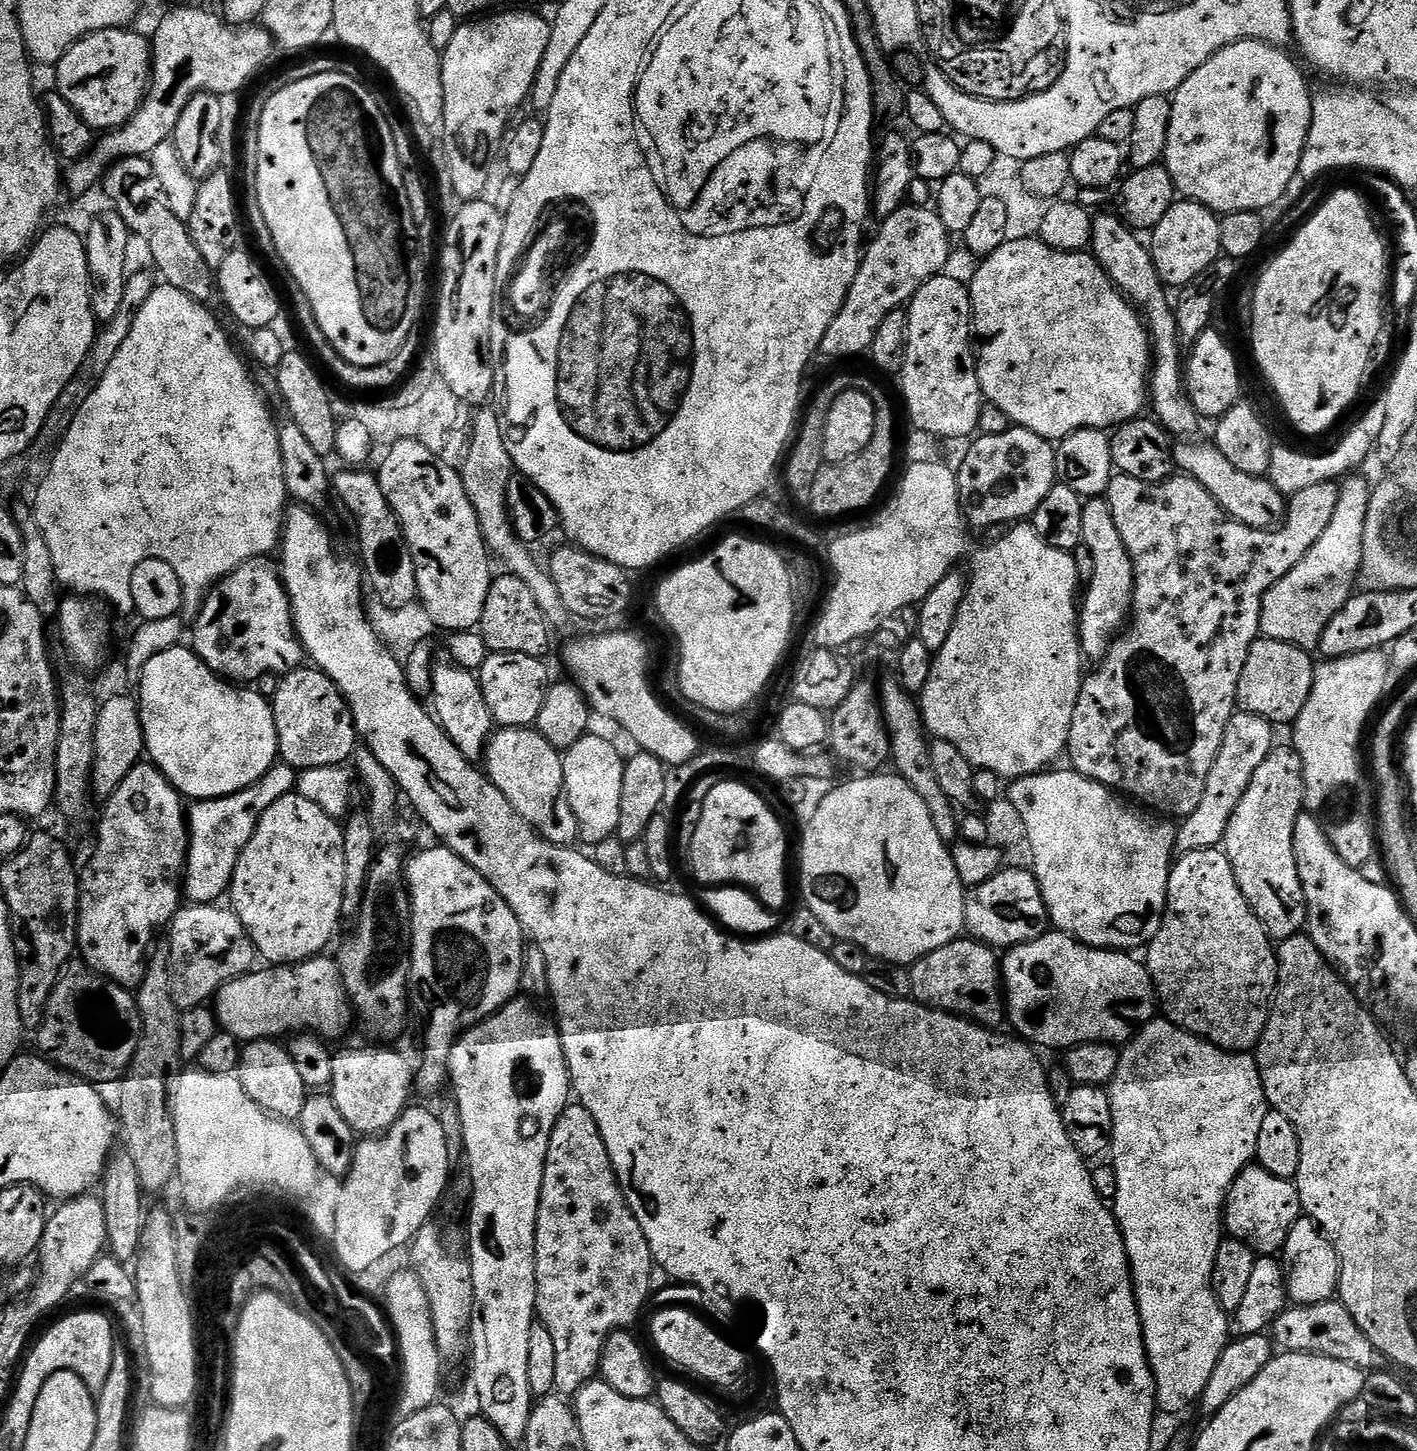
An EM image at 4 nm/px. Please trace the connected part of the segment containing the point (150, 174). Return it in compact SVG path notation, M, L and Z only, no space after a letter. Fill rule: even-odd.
M127 156L108 165L102 176L102 189L108 195L111 207L128 227L129 233L136 236L148 247L156 268L165 285L182 290L188 296L201 302L208 302L214 296L214 272L198 254L194 238L190 238L188 225L170 210L164 201L160 183L154 174L151 159L146 156Z

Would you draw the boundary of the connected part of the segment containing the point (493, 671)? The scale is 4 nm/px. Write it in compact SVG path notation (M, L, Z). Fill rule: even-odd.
M493 652L487 656L484 664L478 669L478 679L482 686L482 694L486 698L486 706L490 710L493 721L500 728L526 728L535 725L538 710L542 708L544 701L544 693L550 684L548 668L544 663L545 661L539 656Z

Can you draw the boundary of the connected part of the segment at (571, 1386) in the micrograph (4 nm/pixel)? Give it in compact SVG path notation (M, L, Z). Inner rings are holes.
M578 1102L569 1103L554 1122L550 1134L534 1242L536 1316L539 1323L550 1330L550 1338L554 1338L557 1389L574 1394L597 1375L605 1340L611 1332L631 1329L644 1303L650 1299L647 1287L653 1265L648 1239L642 1234L642 1226L638 1226L638 1218L634 1218L620 1183L616 1181L616 1171L610 1162L606 1142L602 1142L598 1122L594 1122L590 1110Z

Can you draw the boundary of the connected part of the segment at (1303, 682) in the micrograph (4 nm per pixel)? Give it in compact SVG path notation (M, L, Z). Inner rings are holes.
M1267 638L1255 640L1246 654L1242 678L1238 678L1237 705L1273 725L1291 725L1298 714L1302 714L1302 706L1306 706L1306 698L1310 698L1314 682L1314 660L1308 656L1311 655L1305 649L1293 644Z

